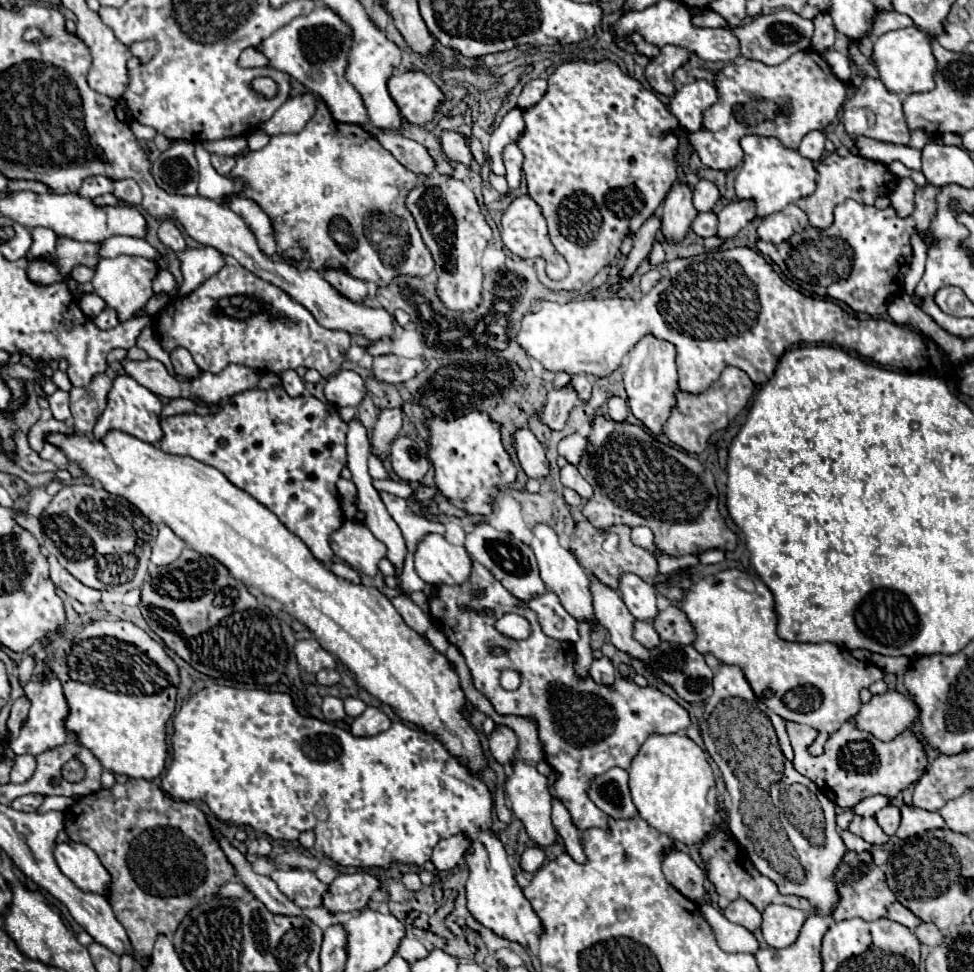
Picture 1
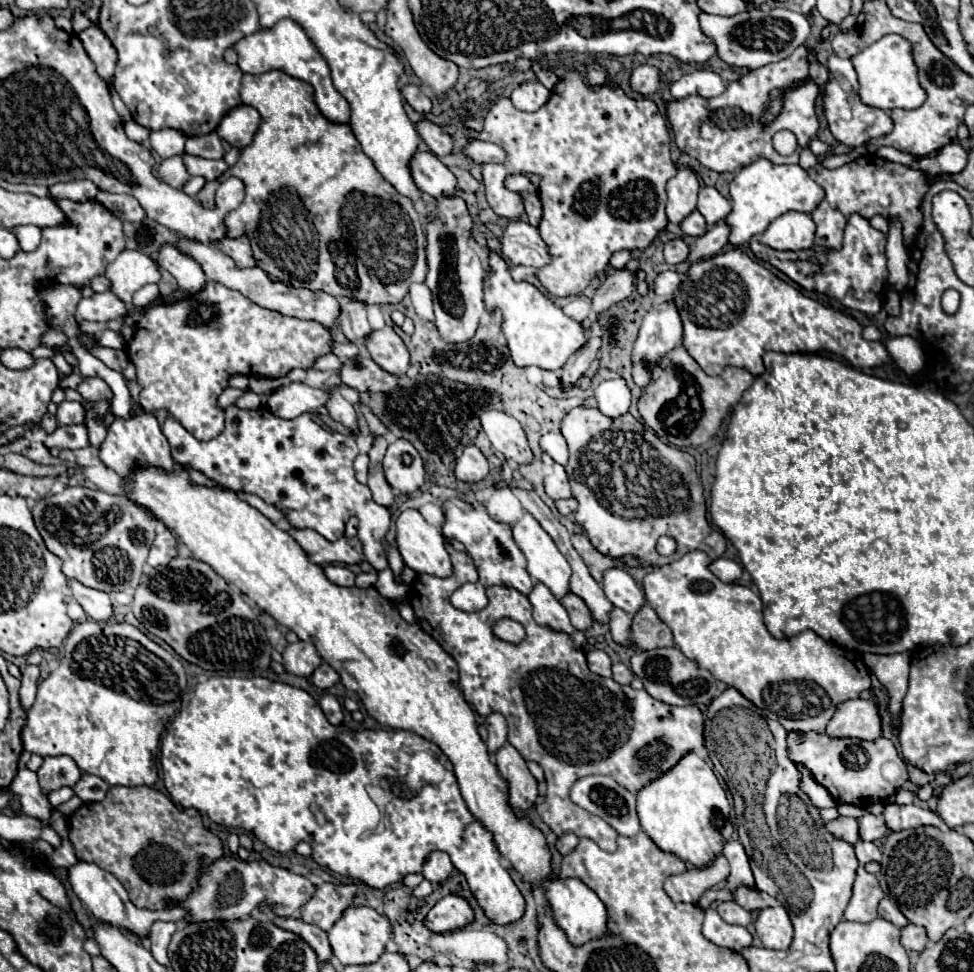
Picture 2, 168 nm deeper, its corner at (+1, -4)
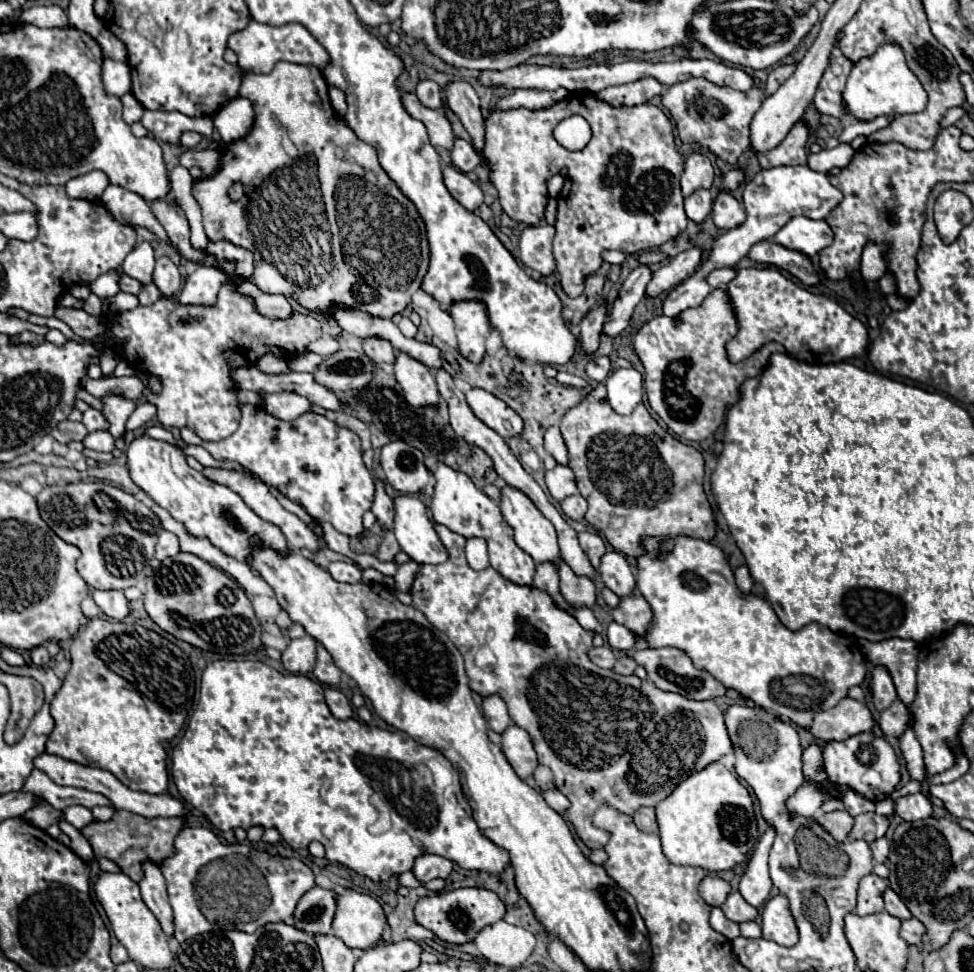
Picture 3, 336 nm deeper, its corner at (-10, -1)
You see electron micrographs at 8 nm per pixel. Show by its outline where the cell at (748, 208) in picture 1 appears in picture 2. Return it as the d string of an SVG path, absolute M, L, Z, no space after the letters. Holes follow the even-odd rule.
M718 222L714 226L708 228L708 232L700 238L696 238L696 242L690 246L690 254L688 254L688 262L698 262L702 258L708 256L716 256L718 252L722 252L728 244L728 234L730 228L726 222Z

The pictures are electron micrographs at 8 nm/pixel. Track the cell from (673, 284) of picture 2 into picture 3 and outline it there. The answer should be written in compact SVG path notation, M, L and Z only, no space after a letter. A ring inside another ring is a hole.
M725 267L725 269L715 269L715 271L711 271L711 275L707 277L707 283L709 283L713 289L719 289L719 287L725 287L733 277L735 277L735 269L729 269L729 267Z

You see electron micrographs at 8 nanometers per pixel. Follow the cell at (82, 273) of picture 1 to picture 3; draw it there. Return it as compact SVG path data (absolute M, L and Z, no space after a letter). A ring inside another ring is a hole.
M121 273L121 275L119 275L119 289L121 289L121 291L127 291L127 293L137 295L137 293L139 293L139 289L141 289L141 283L139 283L137 279L131 279L129 275Z

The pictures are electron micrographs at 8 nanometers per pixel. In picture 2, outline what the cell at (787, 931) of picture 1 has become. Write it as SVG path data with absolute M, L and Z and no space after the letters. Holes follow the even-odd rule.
M784 906L762 908L754 926L764 948L786 950L792 942L792 924Z

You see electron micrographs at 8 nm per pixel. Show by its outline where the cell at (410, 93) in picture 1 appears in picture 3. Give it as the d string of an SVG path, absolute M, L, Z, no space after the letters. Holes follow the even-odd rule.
M429 79L421 81L421 83L417 85L415 95L417 95L419 101L421 101L425 107L429 107L429 109L439 109L439 107L443 105L441 87L439 87L435 81L429 81Z

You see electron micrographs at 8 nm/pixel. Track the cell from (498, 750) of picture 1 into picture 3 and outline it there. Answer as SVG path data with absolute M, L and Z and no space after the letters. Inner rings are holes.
M491 695L491 697L483 699L481 711L483 711L483 717L485 717L487 725L499 735L511 725L511 717L509 717L509 711L507 711L507 705L497 695Z

